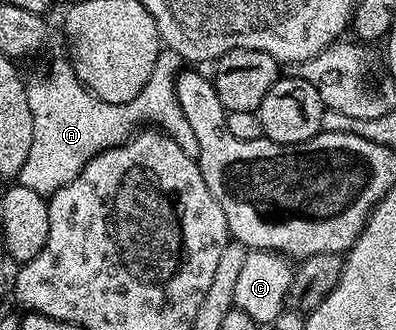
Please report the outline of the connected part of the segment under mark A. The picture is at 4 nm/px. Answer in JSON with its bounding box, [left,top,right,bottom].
[18,50,199,197]

